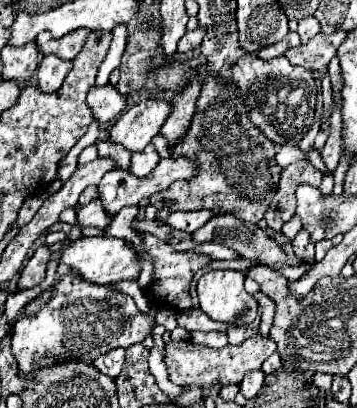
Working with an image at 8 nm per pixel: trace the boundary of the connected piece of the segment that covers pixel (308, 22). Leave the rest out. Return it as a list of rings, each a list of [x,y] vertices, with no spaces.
[[[309,16],[309,18],[299,22],[299,30],[297,32],[301,36],[301,42],[307,42],[307,40],[311,40],[319,32],[319,22],[313,16]]]

